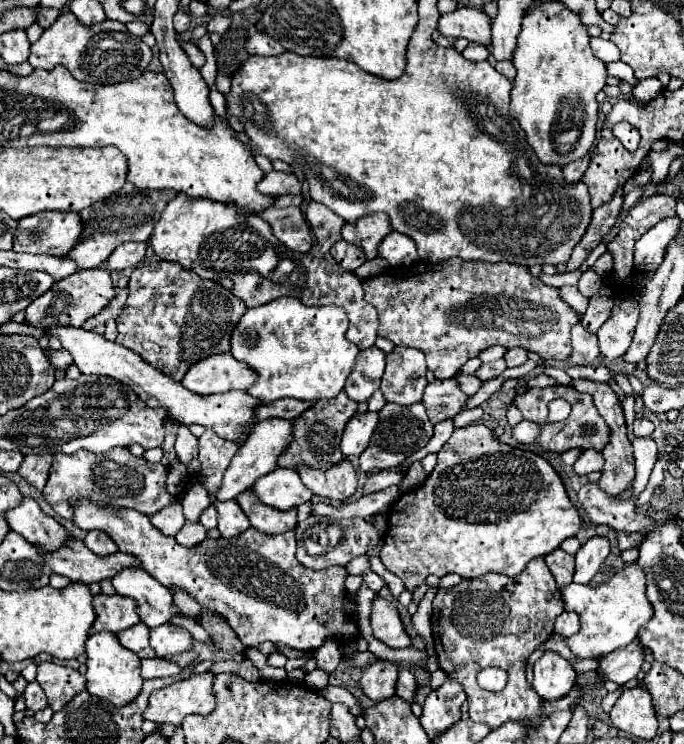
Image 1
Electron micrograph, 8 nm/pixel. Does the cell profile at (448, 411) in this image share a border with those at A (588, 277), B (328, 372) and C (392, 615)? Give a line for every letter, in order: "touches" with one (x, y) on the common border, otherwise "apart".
A: apart
B: apart
C: apart

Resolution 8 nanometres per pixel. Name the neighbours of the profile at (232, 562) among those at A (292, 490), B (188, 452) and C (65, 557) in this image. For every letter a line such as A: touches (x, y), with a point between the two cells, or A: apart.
A: apart
B: apart
C: touches (131, 555)

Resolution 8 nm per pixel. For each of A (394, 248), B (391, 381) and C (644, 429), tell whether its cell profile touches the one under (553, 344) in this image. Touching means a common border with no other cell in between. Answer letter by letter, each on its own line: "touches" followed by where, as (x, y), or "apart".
A: touches (405, 266)
B: touches (416, 349)
C: apart

